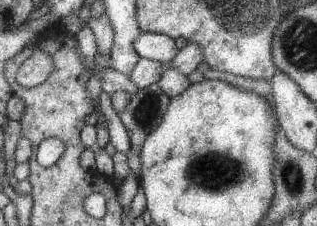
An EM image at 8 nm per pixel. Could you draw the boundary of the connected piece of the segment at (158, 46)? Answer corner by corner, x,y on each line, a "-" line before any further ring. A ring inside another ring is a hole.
141,32
133,42
133,49
139,58
147,58
169,66
178,52
173,38
155,32

